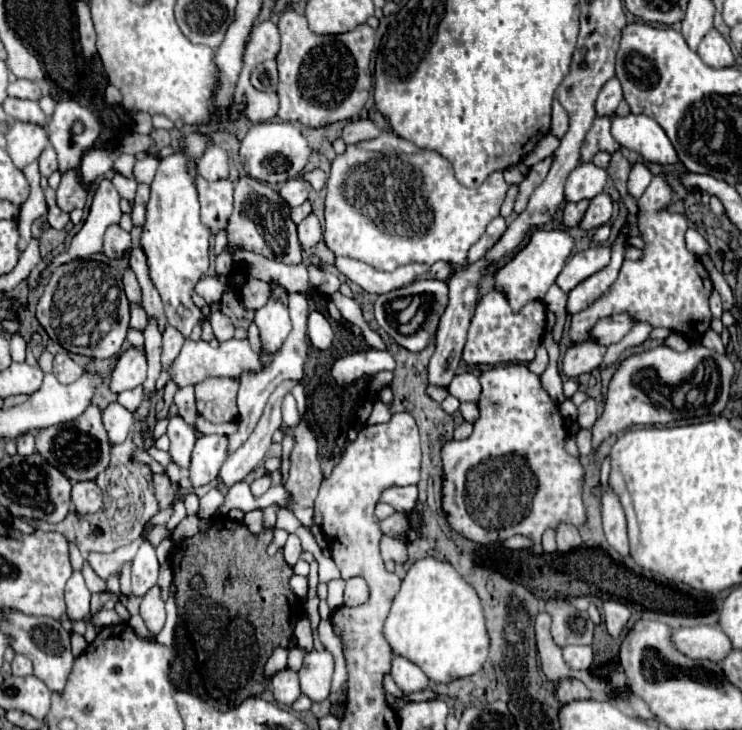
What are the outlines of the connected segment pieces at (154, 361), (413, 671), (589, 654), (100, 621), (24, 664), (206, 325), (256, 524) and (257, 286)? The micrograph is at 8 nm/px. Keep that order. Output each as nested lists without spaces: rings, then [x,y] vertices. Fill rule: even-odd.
[[[148,317],[150,323],[146,325],[144,331],[144,345],[146,345],[146,353],[148,353],[148,377],[144,381],[144,389],[146,393],[154,391],[154,381],[160,375],[160,351],[162,351],[162,333],[158,327],[158,321],[154,317]]]
[[[392,655],[392,669],[390,669],[390,675],[392,679],[396,681],[396,685],[404,691],[404,693],[410,693],[410,691],[418,691],[418,689],[426,689],[430,685],[426,673],[410,663],[408,659],[400,657],[400,655]]]
[[[566,645],[564,659],[572,669],[590,669],[594,663],[594,651],[590,645]]]
[[[102,609],[96,617],[94,617],[94,623],[96,623],[96,627],[106,627],[106,625],[122,625],[122,623],[126,623],[116,611],[106,611],[106,609]]]
[[[16,655],[12,661],[14,675],[32,675],[32,661],[26,655]]]
[[[206,305],[206,307],[202,307],[202,339],[204,341],[212,341],[214,339],[214,333],[212,333],[212,327],[210,327],[210,307]]]
[[[252,509],[252,511],[248,511],[246,515],[244,515],[244,523],[246,523],[246,527],[248,527],[248,531],[252,533],[252,535],[258,535],[258,533],[262,533],[262,531],[274,531],[276,527],[266,527],[264,525],[264,519],[262,519],[262,509]]]
[[[248,279],[248,281],[244,283],[240,295],[242,295],[242,303],[244,303],[248,309],[256,311],[256,309],[260,309],[260,307],[268,301],[270,289],[268,289],[268,285],[266,285],[264,281],[260,281],[260,279],[254,279],[254,281]]]

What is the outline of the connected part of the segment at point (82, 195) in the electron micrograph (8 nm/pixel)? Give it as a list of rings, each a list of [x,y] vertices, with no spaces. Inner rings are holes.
[[[68,169],[66,173],[62,173],[62,183],[60,183],[56,195],[58,195],[58,207],[68,213],[76,207],[80,207],[80,209],[84,207],[88,193],[86,193],[86,185],[82,183],[76,169]]]

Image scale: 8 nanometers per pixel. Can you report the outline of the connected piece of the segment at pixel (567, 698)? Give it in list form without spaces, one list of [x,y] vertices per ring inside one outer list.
[[[568,679],[568,681],[560,681],[558,691],[556,691],[556,699],[560,705],[572,703],[572,701],[582,701],[582,699],[592,699],[590,689],[576,679]]]

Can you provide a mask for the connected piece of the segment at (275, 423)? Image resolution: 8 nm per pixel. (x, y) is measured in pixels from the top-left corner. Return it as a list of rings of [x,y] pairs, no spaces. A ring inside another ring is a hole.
[[[284,381],[282,385],[276,387],[276,391],[270,395],[266,409],[264,409],[260,421],[256,423],[250,439],[224,461],[224,465],[220,469],[220,479],[224,481],[226,487],[232,487],[234,483],[242,481],[250,471],[254,471],[262,463],[266,451],[272,445],[272,433],[278,431],[278,427],[282,425],[282,413],[280,413],[282,399],[286,393],[292,391],[292,387],[296,383],[298,381]]]

